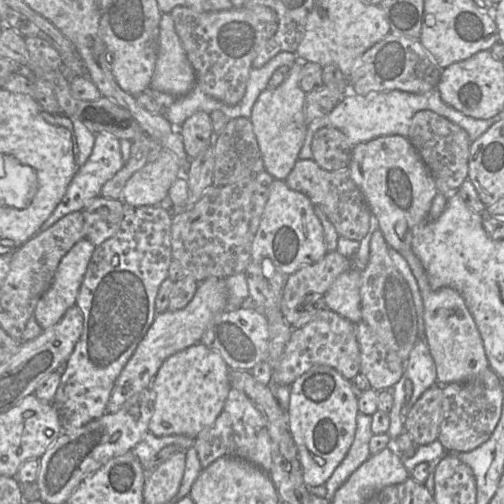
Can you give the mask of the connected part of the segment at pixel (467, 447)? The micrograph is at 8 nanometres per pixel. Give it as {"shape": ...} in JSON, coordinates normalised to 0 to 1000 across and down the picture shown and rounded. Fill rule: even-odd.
{"shape":[[[972,728],[935,752],[877,764],[877,833],[867,871],[887,897],[937,895],[974,865],[996,806],[996,762]]]}

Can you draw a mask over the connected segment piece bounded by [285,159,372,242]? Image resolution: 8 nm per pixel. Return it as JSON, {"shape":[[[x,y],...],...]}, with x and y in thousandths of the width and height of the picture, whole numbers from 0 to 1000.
{"shape":[[[591,315],[565,361],[577,375],[609,389],[623,409],[635,409],[673,468],[710,480],[726,468],[738,421],[718,381],[696,353],[690,335],[649,339],[621,315]]]}

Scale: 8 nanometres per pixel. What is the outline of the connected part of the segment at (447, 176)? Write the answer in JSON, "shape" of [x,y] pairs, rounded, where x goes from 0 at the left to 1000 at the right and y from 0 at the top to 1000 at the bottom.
{"shape":[[[837,218],[819,230],[808,274],[855,343],[869,383],[891,387],[907,381],[929,345],[931,296],[937,280],[927,262],[881,230]]]}

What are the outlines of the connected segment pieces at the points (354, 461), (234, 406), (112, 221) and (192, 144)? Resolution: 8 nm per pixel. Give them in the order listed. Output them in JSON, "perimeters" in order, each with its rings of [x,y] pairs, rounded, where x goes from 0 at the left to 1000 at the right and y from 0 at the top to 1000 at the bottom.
{"perimeters":[[[[708,823],[708,847],[700,879],[687,905],[667,927],[655,948],[647,954],[647,990],[657,996],[667,972],[690,950],[690,946],[736,903],[732,875],[740,863],[736,855],[738,825]]],[[[458,768],[444,808],[429,833],[403,851],[385,871],[399,929],[413,927],[438,905],[462,905],[484,911],[534,938],[540,923],[538,869],[518,817],[490,784]]],[[[198,387],[183,395],[163,423],[171,474],[190,490],[234,460],[246,429],[246,403]]],[[[393,220],[373,232],[353,256],[365,296],[377,315],[389,313],[419,282],[421,240],[413,224]]]]}

